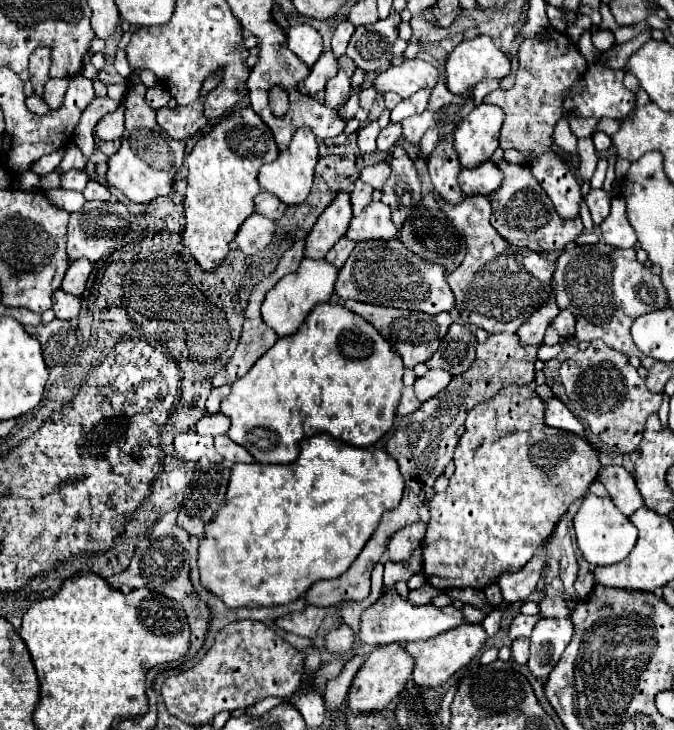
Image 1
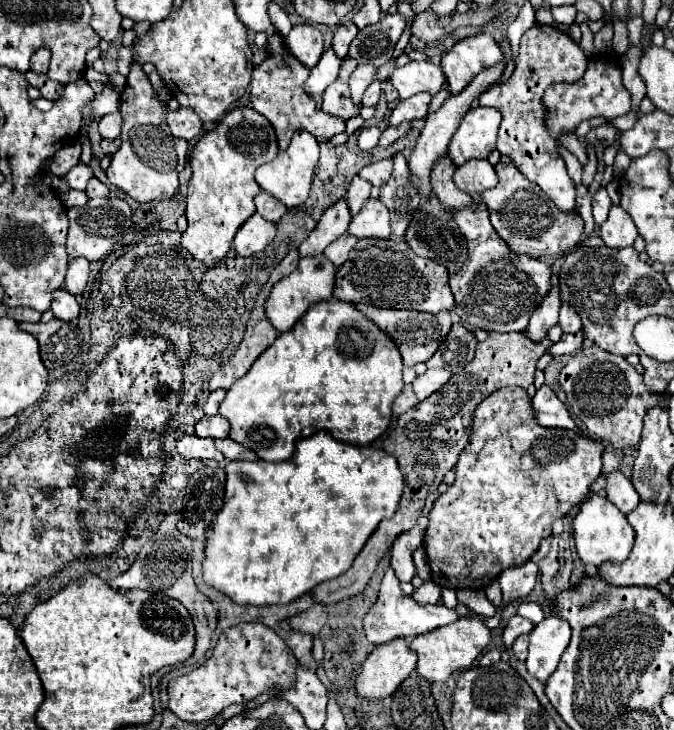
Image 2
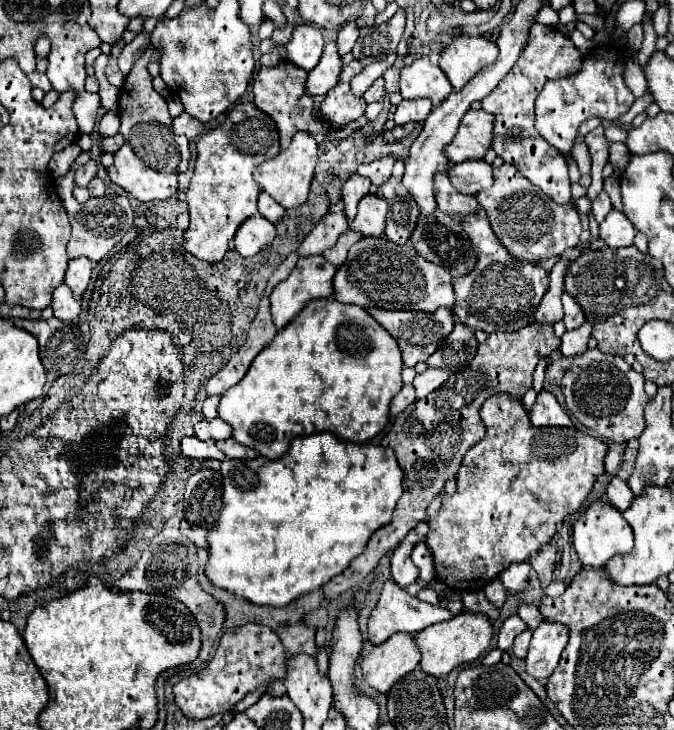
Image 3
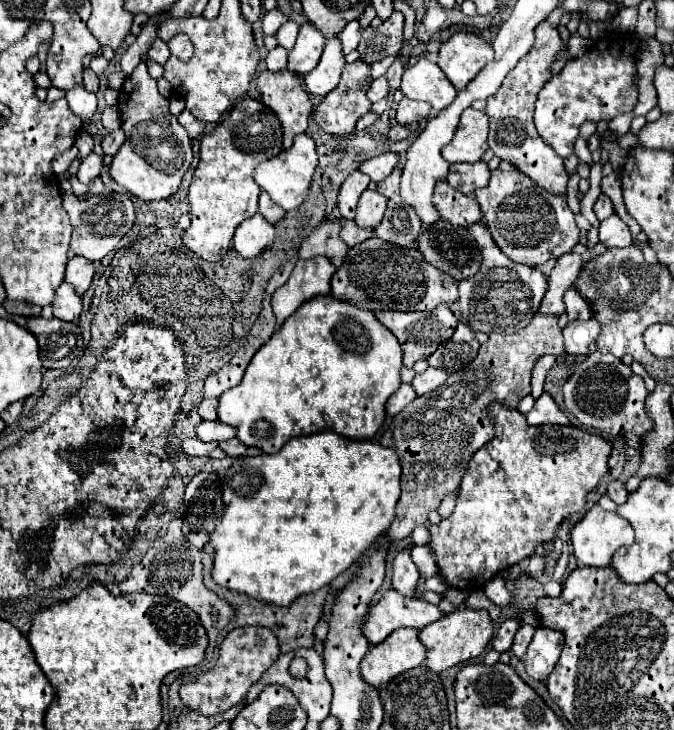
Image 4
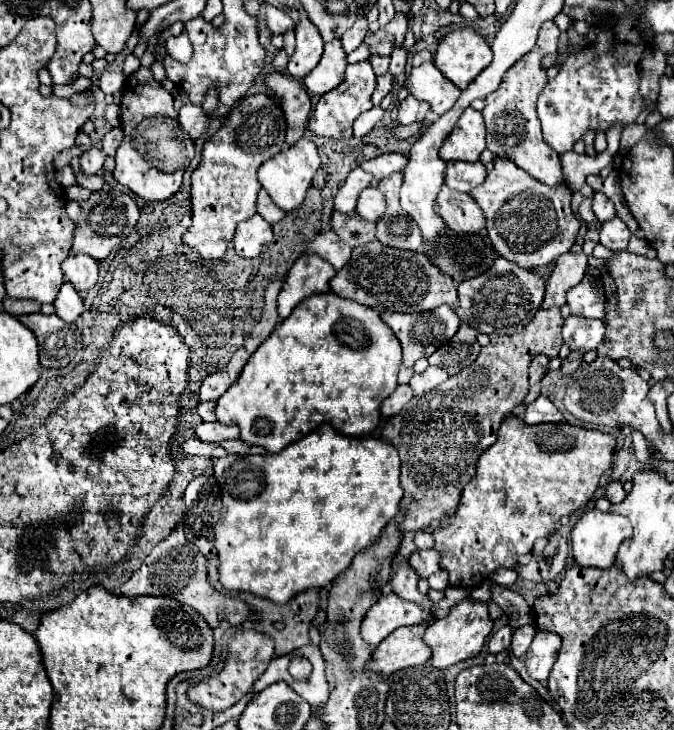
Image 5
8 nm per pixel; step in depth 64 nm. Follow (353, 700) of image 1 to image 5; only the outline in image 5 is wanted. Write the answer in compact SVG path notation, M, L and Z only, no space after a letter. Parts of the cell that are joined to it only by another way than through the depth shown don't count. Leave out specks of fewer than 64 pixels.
M434 614L424 624L394 630L374 650L372 662L368 662L368 670L388 676L402 668L426 664L432 656L432 650L424 644L422 634L426 632L426 628L432 620L434 620Z

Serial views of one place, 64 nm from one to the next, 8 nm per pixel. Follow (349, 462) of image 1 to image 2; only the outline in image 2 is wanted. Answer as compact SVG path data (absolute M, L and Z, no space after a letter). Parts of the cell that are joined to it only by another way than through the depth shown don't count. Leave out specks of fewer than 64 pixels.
M316 432L314 436L300 438L296 442L296 450L290 460L286 462L264 462L264 460L254 460L254 462L228 462L226 470L226 494L224 494L224 506L218 512L214 520L214 528L208 530L208 542L206 542L206 560L204 560L204 582L222 594L230 596L236 604L252 604L252 606L268 606L268 604L290 604L292 600L300 598L302 594L310 592L314 586L318 586L324 580L332 580L340 574L344 574L356 554L362 550L370 534L376 530L376 526L390 518L400 502L402 488L404 488L404 476L396 464L396 458L380 448L372 446L352 446L334 440L328 432Z

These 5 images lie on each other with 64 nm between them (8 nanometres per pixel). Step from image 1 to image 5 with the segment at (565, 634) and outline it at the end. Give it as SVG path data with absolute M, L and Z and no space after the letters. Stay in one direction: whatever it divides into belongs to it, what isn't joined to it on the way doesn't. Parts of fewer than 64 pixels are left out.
M538 630L524 656L528 674L534 680L546 680L556 662L558 650L560 650L560 636L554 632Z

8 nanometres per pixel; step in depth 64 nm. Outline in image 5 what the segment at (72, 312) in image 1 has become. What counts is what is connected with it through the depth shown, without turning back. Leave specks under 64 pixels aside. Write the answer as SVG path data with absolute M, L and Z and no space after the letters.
M70 282L62 284L62 288L58 292L58 298L54 300L54 306L56 306L56 316L60 316L64 322L74 322L84 312L82 298L72 288Z

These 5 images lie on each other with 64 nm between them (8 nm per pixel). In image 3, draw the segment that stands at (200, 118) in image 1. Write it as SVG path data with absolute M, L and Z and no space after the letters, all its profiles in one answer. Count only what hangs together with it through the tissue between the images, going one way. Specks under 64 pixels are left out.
M182 112L178 118L174 118L174 132L186 134L190 140L200 136L204 132L204 124L196 118L192 118L188 112Z

